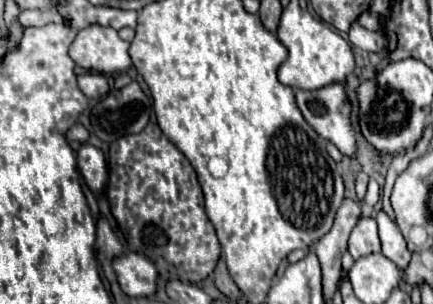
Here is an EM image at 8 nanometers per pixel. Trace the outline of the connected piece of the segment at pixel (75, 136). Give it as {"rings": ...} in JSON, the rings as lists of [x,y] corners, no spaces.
{"rings":[[[81,124],[74,125],[69,131],[67,131],[68,141],[78,141],[84,143],[90,136],[89,131]]]}

